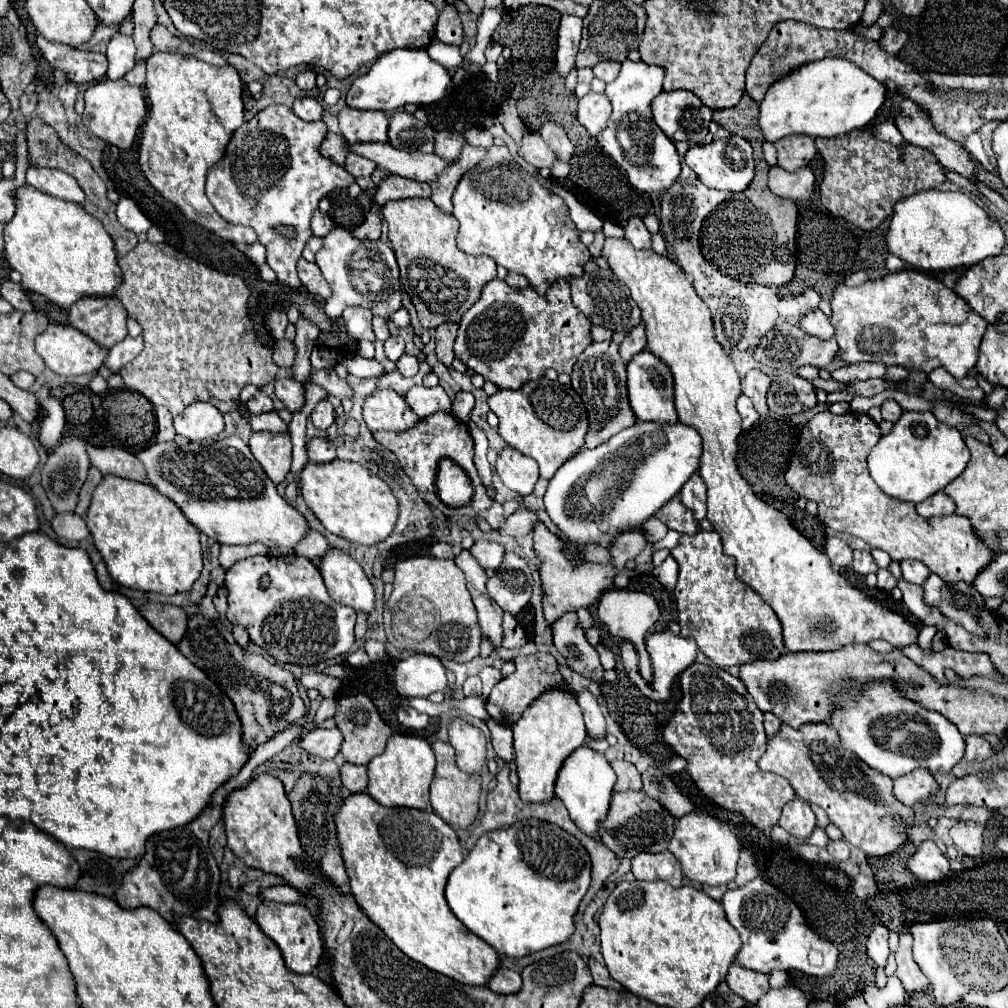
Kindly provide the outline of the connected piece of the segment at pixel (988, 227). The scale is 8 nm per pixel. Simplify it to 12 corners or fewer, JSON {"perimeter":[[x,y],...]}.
{"perimeter":[[965,192],[895,204],[885,240],[923,272],[973,266],[1005,246]]}

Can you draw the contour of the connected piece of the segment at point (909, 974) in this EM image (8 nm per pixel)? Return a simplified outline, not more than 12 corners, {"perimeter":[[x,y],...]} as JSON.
{"perimeter":[[911,936],[899,938],[895,976],[907,992],[929,986],[911,956]]}

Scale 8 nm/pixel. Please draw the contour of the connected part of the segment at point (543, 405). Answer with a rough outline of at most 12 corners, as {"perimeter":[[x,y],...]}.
{"perimeter":[[543,376],[487,404],[541,478],[583,446],[579,394]]}

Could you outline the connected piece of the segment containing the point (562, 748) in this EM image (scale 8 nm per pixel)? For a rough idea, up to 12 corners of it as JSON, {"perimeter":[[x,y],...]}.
{"perimeter":[[557,686],[513,728],[519,794],[553,798],[563,760],[585,742],[575,694]]}

